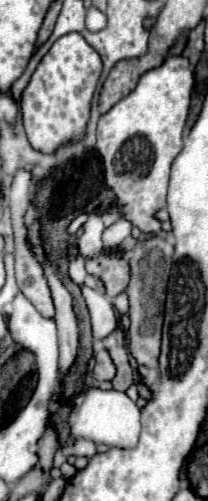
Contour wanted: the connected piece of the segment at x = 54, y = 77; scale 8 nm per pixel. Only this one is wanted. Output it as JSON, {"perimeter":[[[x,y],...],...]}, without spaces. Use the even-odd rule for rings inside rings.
{"perimeter":[[[78,33],[62,35],[42,57],[20,97],[22,123],[30,145],[40,153],[56,153],[62,145],[80,143],[90,121],[92,97],[102,73],[102,59]]]}

